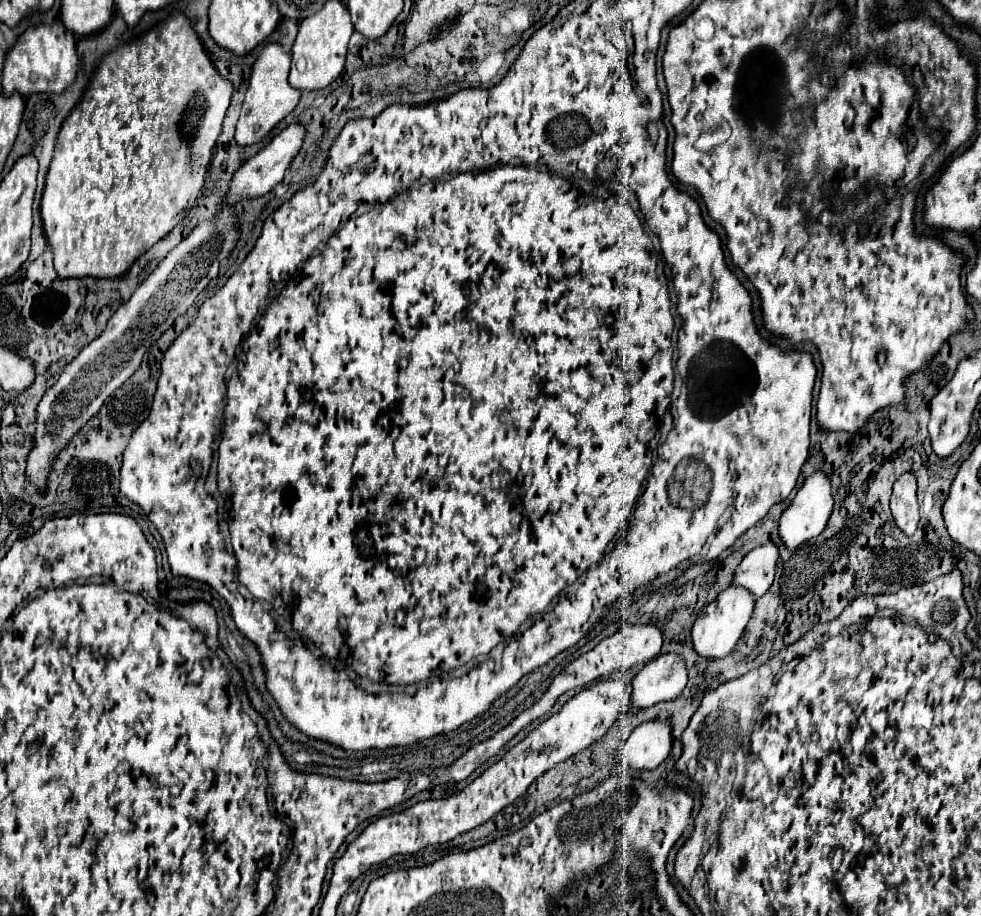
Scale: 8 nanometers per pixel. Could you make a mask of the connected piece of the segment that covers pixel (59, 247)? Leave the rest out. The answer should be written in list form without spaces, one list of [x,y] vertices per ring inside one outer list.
[[[180,12],[172,14],[166,22],[158,24],[142,38],[138,38],[130,44],[122,44],[120,48],[116,48],[102,60],[102,64],[96,68],[96,74],[94,74],[90,86],[86,88],[82,100],[72,108],[72,112],[66,116],[66,120],[58,132],[52,164],[46,174],[46,186],[44,186],[44,194],[42,194],[40,214],[42,214],[44,234],[46,234],[48,246],[52,248],[54,268],[60,278],[86,278],[86,276],[118,278],[118,276],[124,276],[146,250],[150,250],[158,240],[162,240],[164,236],[170,234],[170,230],[188,214],[188,210],[192,208],[194,200],[198,198],[198,194],[204,186],[204,176],[208,172],[208,164],[212,160],[212,150],[214,150],[220,130],[222,130],[222,120],[224,120],[226,108],[230,104],[230,96],[232,96],[232,84],[218,74],[218,70],[214,68],[210,56],[206,54],[200,38],[198,38],[198,34],[194,32],[190,20]]]

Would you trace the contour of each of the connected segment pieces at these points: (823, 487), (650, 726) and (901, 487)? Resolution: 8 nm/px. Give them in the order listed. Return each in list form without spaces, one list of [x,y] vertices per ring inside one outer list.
[[[826,472],[810,474],[804,486],[798,490],[796,498],[792,500],[792,504],[784,510],[780,518],[780,536],[782,536],[784,546],[794,550],[800,544],[808,542],[810,538],[816,538],[818,534],[822,534],[832,510],[834,510],[834,496],[832,496],[832,486],[830,486],[830,476]]]
[[[656,718],[636,726],[616,758],[636,770],[654,770],[670,754],[672,742],[670,718]]]
[[[904,472],[896,480],[890,500],[890,510],[902,532],[906,536],[912,536],[920,522],[918,502],[916,502],[916,476],[912,472]]]

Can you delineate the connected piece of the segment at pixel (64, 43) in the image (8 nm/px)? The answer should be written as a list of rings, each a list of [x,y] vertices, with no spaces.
[[[60,22],[30,26],[8,52],[4,62],[4,78],[2,78],[2,94],[12,96],[18,92],[20,96],[50,92],[62,94],[68,86],[74,84],[78,72],[78,56],[76,56],[76,36],[68,32]]]

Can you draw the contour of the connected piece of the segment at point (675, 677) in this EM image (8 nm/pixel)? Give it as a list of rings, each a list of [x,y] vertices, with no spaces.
[[[674,652],[660,654],[632,680],[632,706],[648,708],[664,700],[674,700],[686,688],[686,682],[686,660]]]

